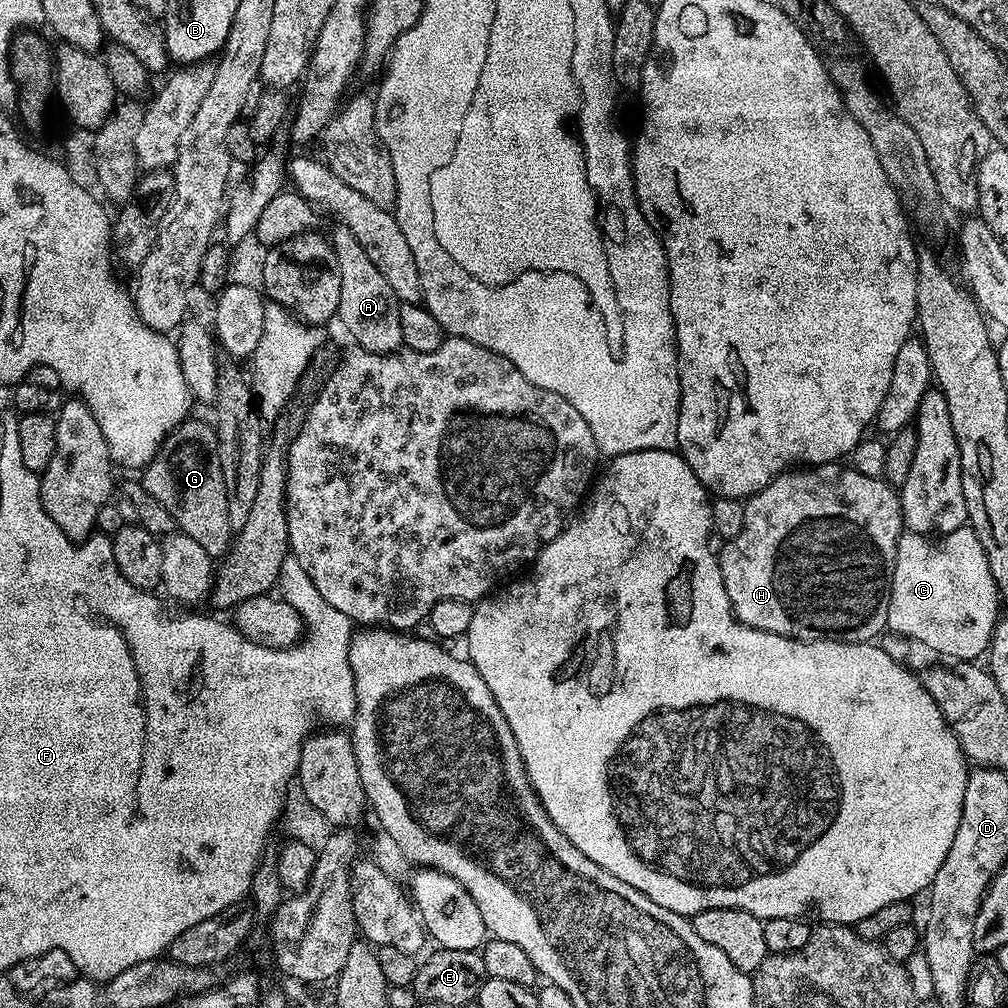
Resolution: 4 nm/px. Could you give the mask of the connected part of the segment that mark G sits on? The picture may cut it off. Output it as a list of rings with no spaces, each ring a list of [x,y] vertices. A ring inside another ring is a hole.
[[[183,420],[160,444],[156,456],[142,472],[146,491],[154,494],[174,518],[177,529],[185,532],[206,554],[220,558],[234,543],[230,513],[226,507],[226,478],[222,478],[222,462],[218,458],[215,427],[204,420]]]

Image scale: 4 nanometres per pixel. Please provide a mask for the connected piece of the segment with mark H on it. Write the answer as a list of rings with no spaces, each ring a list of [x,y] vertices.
[[[840,462],[831,464],[818,464],[815,466],[800,466],[795,470],[781,472],[779,476],[774,477],[766,485],[761,492],[756,492],[753,496],[748,497],[744,501],[744,509],[746,510],[746,518],[742,521],[742,534],[738,534],[733,540],[727,541],[723,545],[724,549],[719,549],[718,559],[720,561],[720,573],[722,574],[722,582],[726,586],[726,594],[730,598],[730,606],[732,607],[732,615],[739,620],[741,624],[757,628],[763,632],[770,634],[778,634],[785,636],[791,640],[837,640],[838,642],[846,642],[847,644],[866,644],[875,641],[888,628],[888,607],[890,606],[890,594],[892,593],[892,575],[894,574],[894,562],[896,561],[896,551],[898,550],[898,542],[902,533],[905,531],[904,515],[900,509],[900,494],[893,485],[889,484],[883,478],[870,478],[866,474],[858,474],[858,470],[851,466],[845,466]]]

